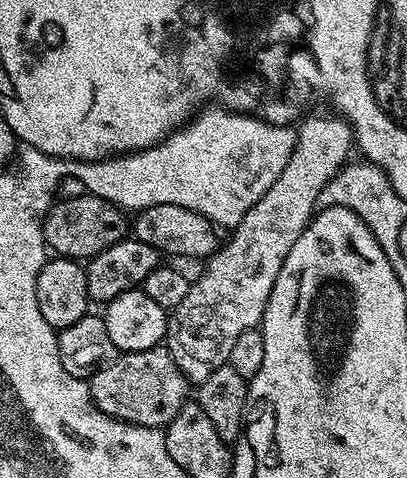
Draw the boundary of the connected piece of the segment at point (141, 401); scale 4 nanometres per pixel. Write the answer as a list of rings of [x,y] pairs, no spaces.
[[[164,345],[152,346],[134,354],[122,353],[107,368],[95,371],[88,379],[88,384],[93,403],[107,417],[136,426],[168,426],[171,420],[175,420],[175,412],[185,406],[191,394],[191,384],[183,372],[179,372]]]

